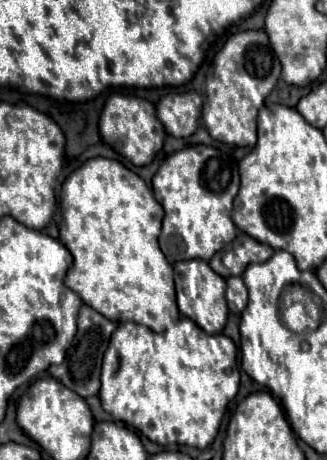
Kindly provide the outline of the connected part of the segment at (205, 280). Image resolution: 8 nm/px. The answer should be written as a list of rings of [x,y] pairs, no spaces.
[[[184,260],[174,264],[174,280],[176,280],[178,308],[182,316],[194,320],[206,334],[220,334],[228,318],[228,306],[224,298],[226,280],[218,276],[204,260]]]

